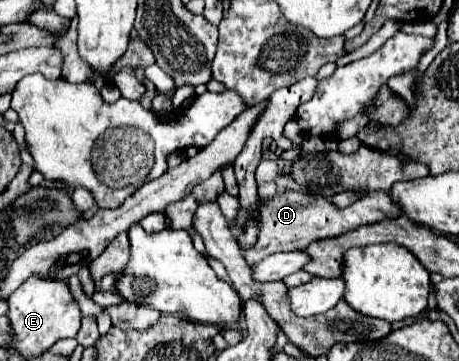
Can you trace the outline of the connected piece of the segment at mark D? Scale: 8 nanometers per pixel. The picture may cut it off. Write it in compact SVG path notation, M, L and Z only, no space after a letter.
M289 190L285 194L275 194L273 198L259 198L259 200L261 200L261 232L257 244L253 244L253 248L243 252L243 258L249 266L275 252L303 250L307 244L315 240L333 238L363 224L373 224L385 218L401 216L401 210L391 202L391 198L385 192L371 192L347 208L337 208L331 200L323 196L303 194L297 190Z

